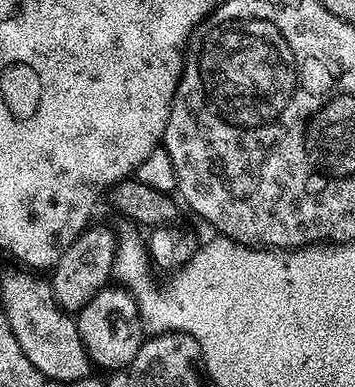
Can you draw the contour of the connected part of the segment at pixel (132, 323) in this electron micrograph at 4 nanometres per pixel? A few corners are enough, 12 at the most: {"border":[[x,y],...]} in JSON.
{"border":[[103,289],[77,312],[95,368],[129,368],[144,342],[138,305]]}

